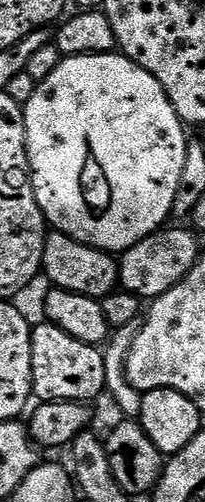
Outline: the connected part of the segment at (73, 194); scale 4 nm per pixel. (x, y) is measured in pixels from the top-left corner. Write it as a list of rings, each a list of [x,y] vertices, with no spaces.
[[[121,53],[109,55],[71,55],[63,58],[52,73],[40,84],[37,84],[32,93],[32,101],[24,105],[26,116],[26,160],[30,162],[30,184],[34,190],[34,200],[40,205],[46,222],[53,230],[63,231],[76,241],[101,251],[121,253],[132,245],[144,241],[153,231],[159,230],[171,218],[176,201],[176,189],[180,189],[180,173],[184,173],[184,157],[188,142],[187,128],[182,118],[172,109],[172,101],[164,93],[160,81],[148,73],[140,65],[136,65],[128,56]]]

